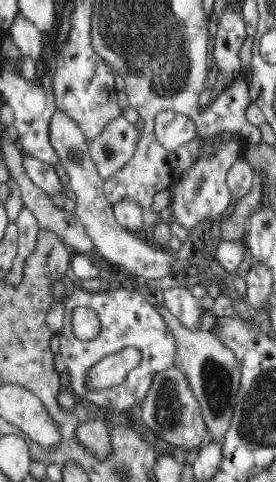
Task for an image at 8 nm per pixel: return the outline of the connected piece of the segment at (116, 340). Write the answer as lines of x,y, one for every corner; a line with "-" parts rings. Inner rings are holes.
130,286
124,288
114,287
98,292
88,292
82,289
70,288
68,301
66,301
66,314
64,323
57,336
60,338
59,354
62,356
66,365
66,391
74,396
77,403
84,407
92,405
96,407
94,415
107,422
127,421
134,411
138,411
138,405
144,401
154,377
162,371
173,369
178,363
177,341
171,333
170,325
166,323
161,313
150,305
148,301
-
86,306
94,309
100,319
100,332
91,341
80,341
74,336
72,330
72,314
76,307
-
134,347
141,352
142,360
137,367
126,375
125,383
120,383
118,387
110,390
99,390
98,392
88,392
84,386
86,383
86,372
103,357

